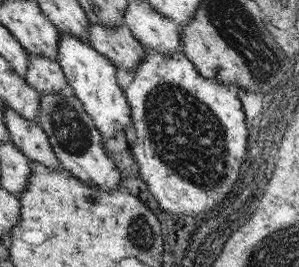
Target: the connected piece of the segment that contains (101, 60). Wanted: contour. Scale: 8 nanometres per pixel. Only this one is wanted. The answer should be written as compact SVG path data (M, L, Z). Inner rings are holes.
M59 31L57 63L61 65L63 75L67 79L67 89L83 103L89 117L93 117L93 125L97 125L101 141L109 141L111 137L115 137L115 133L123 133L133 123L133 119L129 119L129 101L125 101L127 97L123 97L121 89L117 87L115 65L107 57L103 57L89 43L79 41L71 33Z

